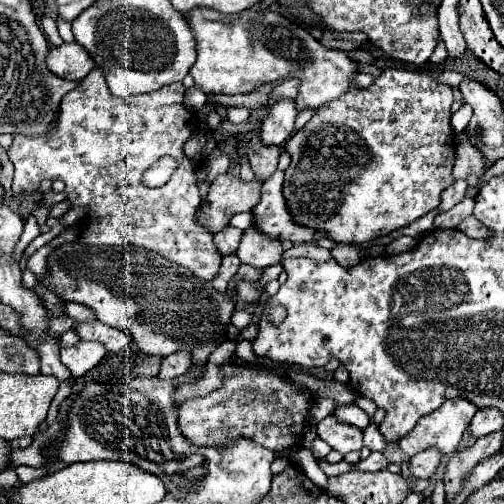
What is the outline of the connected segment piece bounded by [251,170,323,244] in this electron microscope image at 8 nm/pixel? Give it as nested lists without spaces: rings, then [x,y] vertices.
[[[277,170],[261,186],[261,202],[251,210],[259,230],[277,240],[291,240],[293,244],[309,244],[323,238],[323,232],[313,232],[291,220],[285,198],[281,194],[283,172]]]

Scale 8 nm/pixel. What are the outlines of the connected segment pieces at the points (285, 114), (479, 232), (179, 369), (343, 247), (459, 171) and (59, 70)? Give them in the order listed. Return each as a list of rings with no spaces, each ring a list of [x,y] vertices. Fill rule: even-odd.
[[[279,100],[275,106],[271,106],[269,116],[259,130],[261,142],[267,146],[281,146],[293,134],[295,116],[297,108],[293,100]]]
[[[475,216],[465,218],[457,228],[459,228],[461,232],[465,232],[467,236],[471,236],[471,238],[487,238],[487,236],[489,236],[489,230],[483,228],[483,224],[481,224]]]
[[[175,352],[167,358],[163,358],[161,362],[161,370],[159,370],[159,378],[163,380],[169,380],[169,378],[179,378],[181,374],[185,374],[189,370],[189,364],[191,364],[191,356],[185,354],[185,352]]]
[[[337,244],[337,248],[331,250],[333,258],[345,268],[353,268],[353,264],[359,264],[359,248],[351,246],[351,244]]]
[[[465,130],[465,140],[457,146],[457,162],[453,166],[455,178],[467,178],[471,174],[481,178],[487,172],[487,168],[487,160],[483,160],[483,154],[479,154],[479,150],[471,144],[469,132]]]
[[[71,42],[53,48],[47,56],[47,66],[53,74],[67,80],[83,80],[95,68],[95,62],[87,56],[87,52],[83,52],[81,44]]]

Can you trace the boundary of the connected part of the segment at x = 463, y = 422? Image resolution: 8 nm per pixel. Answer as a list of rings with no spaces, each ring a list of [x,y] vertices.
[[[445,400],[441,408],[423,416],[417,426],[401,438],[399,446],[405,454],[419,454],[431,446],[439,448],[441,454],[453,454],[475,412],[477,408],[469,400]]]

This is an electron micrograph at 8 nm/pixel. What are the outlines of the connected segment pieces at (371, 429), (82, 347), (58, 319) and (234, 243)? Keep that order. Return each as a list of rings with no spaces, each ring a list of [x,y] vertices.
[[[369,424],[363,434],[365,434],[365,446],[371,452],[383,452],[387,448],[387,442],[383,440],[383,434],[379,432],[379,428],[375,424]]]
[[[79,340],[75,346],[61,350],[61,362],[71,370],[71,374],[75,378],[79,378],[85,372],[89,372],[91,368],[95,368],[101,362],[101,358],[105,356],[105,352],[107,350],[99,342]]]
[[[63,314],[63,316],[49,316],[47,334],[49,336],[61,336],[63,332],[71,330],[73,324],[75,324],[75,320],[71,316],[67,316],[67,314]]]
[[[229,226],[229,228],[221,230],[219,234],[215,234],[213,244],[215,244],[215,248],[219,248],[219,256],[235,254],[237,246],[239,246],[239,240],[241,240],[241,234],[243,234],[243,230],[233,228],[233,226]]]

